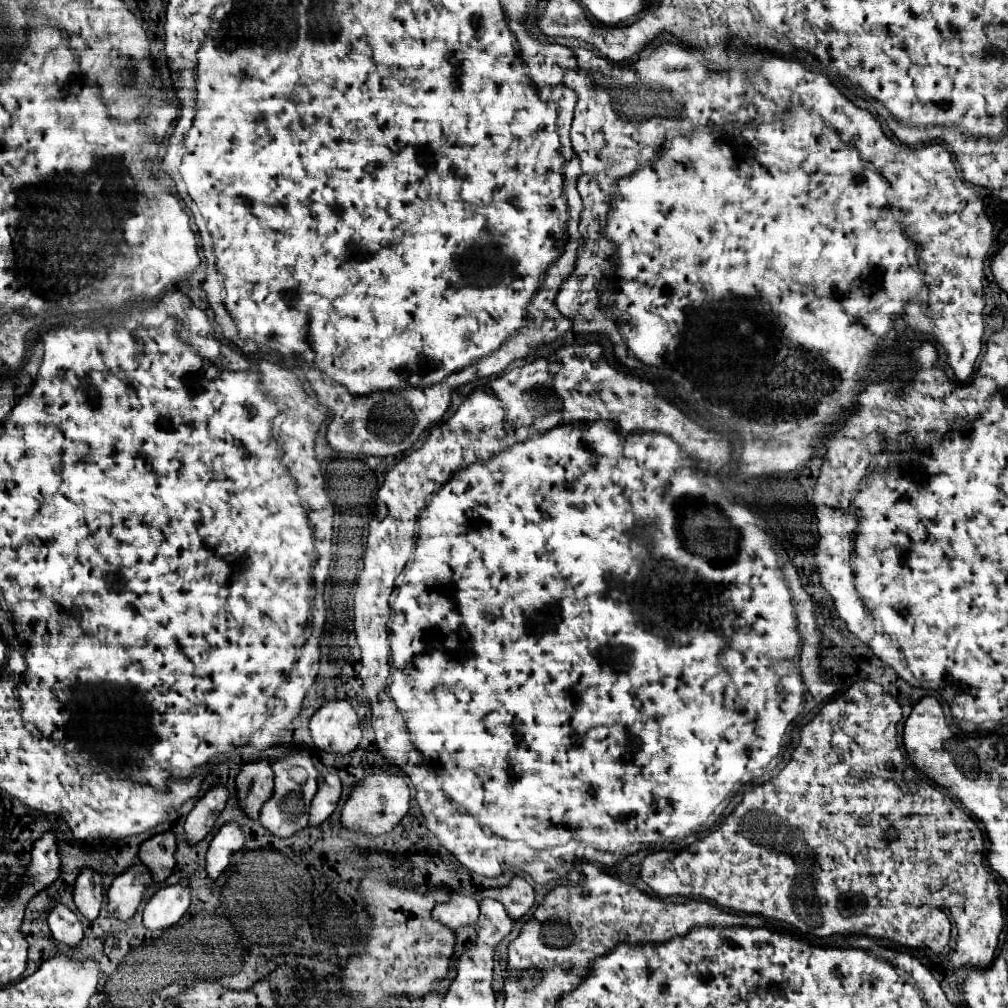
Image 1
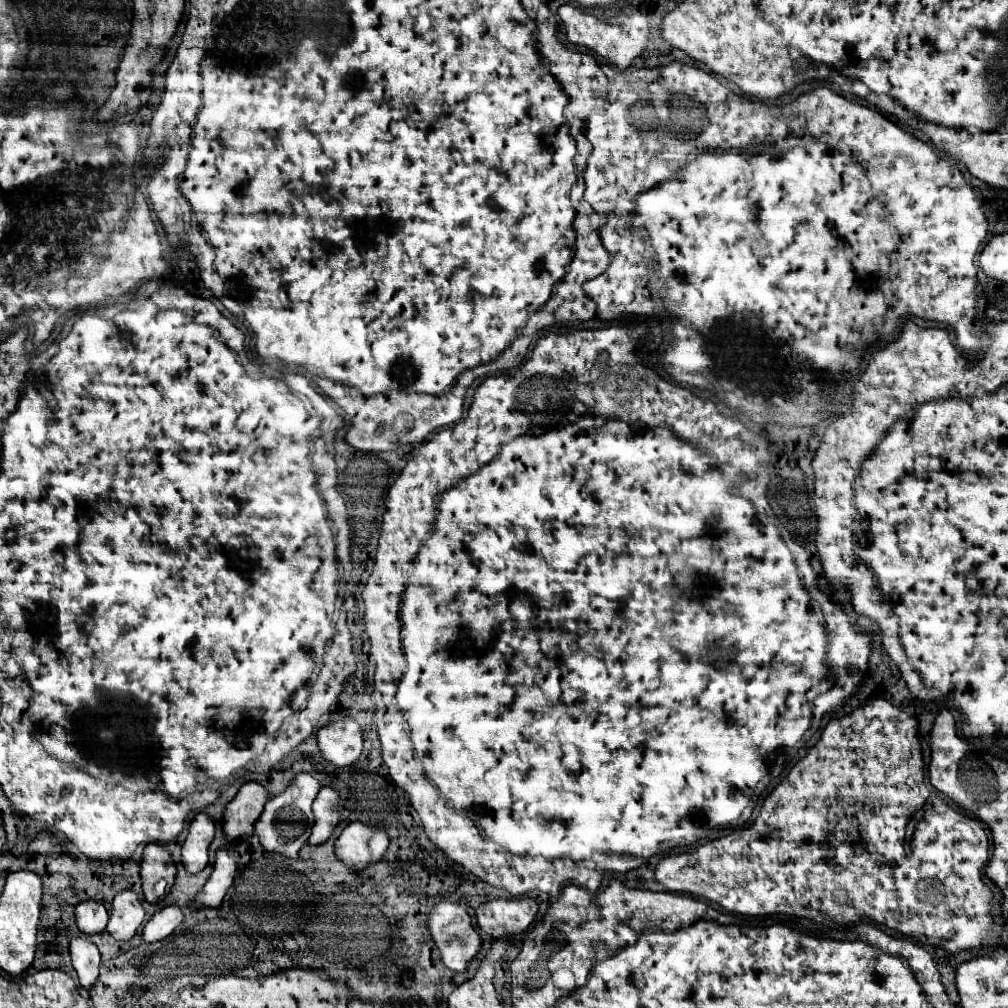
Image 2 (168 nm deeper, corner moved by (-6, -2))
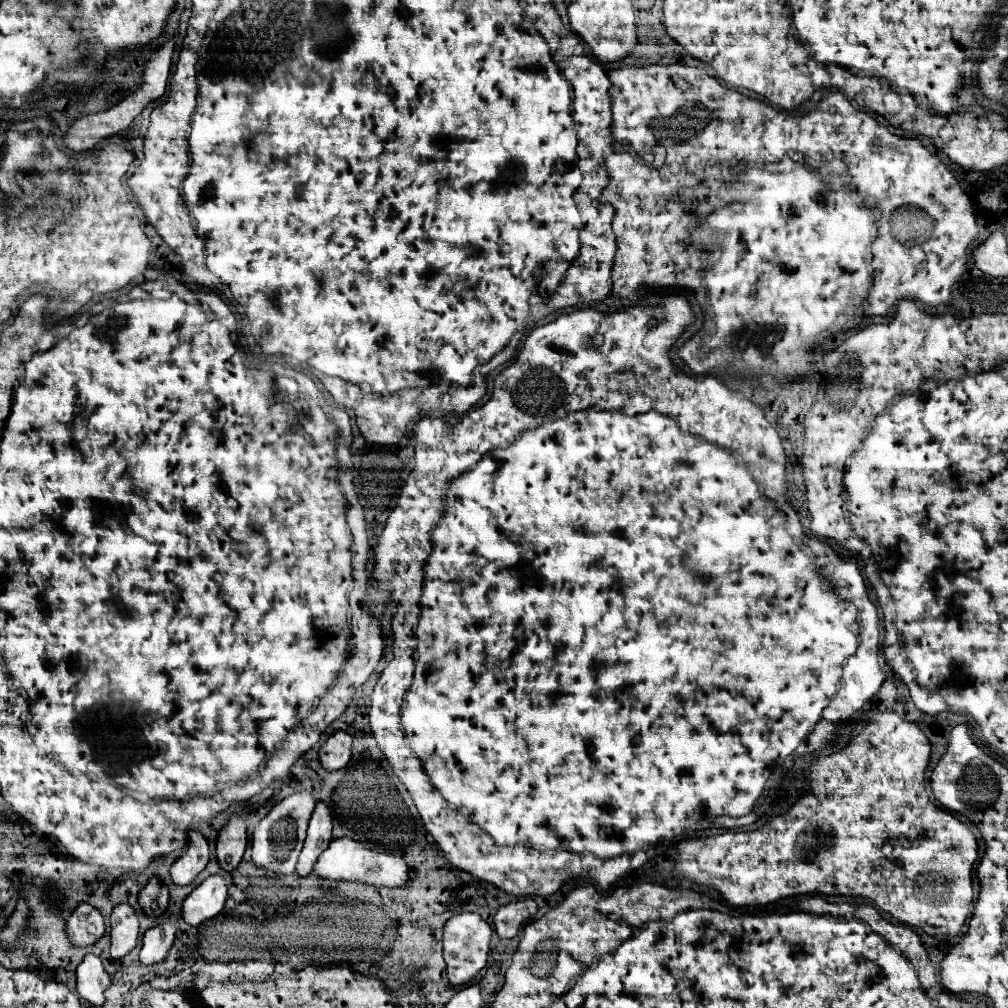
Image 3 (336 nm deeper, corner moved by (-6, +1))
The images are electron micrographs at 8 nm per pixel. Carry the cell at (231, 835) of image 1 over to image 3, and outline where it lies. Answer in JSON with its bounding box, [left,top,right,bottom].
[183,874,227,926]

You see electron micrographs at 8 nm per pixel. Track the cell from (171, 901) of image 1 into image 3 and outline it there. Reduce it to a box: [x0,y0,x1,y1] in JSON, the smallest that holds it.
[139,914,179,964]

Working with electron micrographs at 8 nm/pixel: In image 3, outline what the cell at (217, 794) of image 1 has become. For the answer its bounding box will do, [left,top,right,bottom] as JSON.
[171,830,209,886]

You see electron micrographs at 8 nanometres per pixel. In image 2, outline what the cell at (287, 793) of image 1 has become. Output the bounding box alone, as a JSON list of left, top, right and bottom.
[255,773,321,859]

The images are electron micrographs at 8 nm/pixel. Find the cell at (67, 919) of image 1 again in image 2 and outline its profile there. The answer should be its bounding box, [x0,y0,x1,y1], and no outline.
[71,935,99,989]

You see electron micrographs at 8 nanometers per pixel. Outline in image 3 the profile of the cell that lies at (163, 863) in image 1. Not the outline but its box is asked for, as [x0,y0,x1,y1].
[139,878,169,916]

